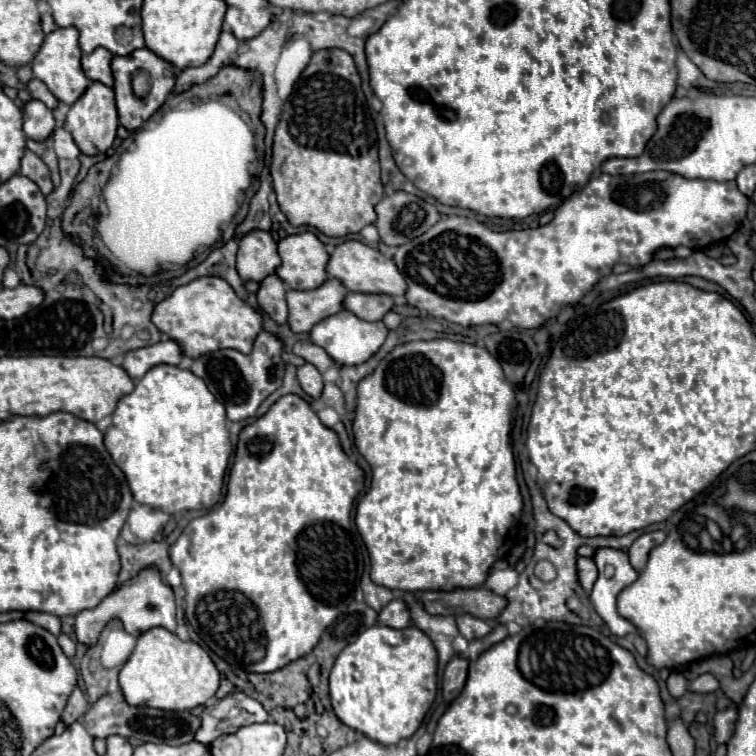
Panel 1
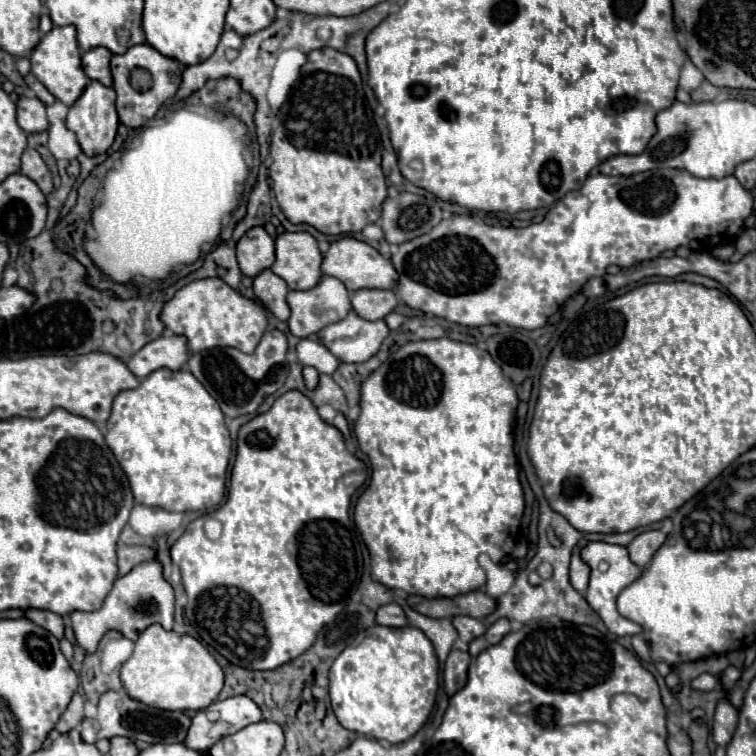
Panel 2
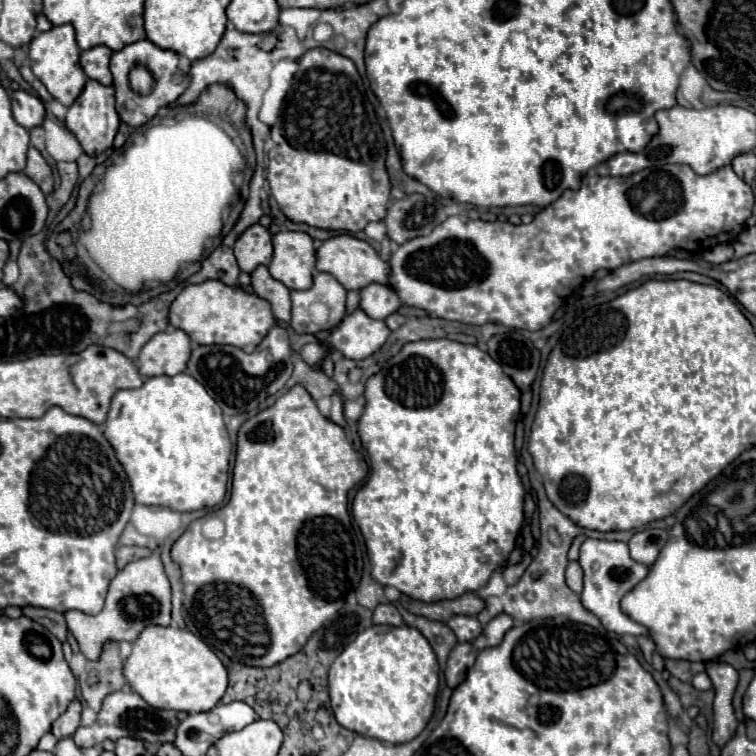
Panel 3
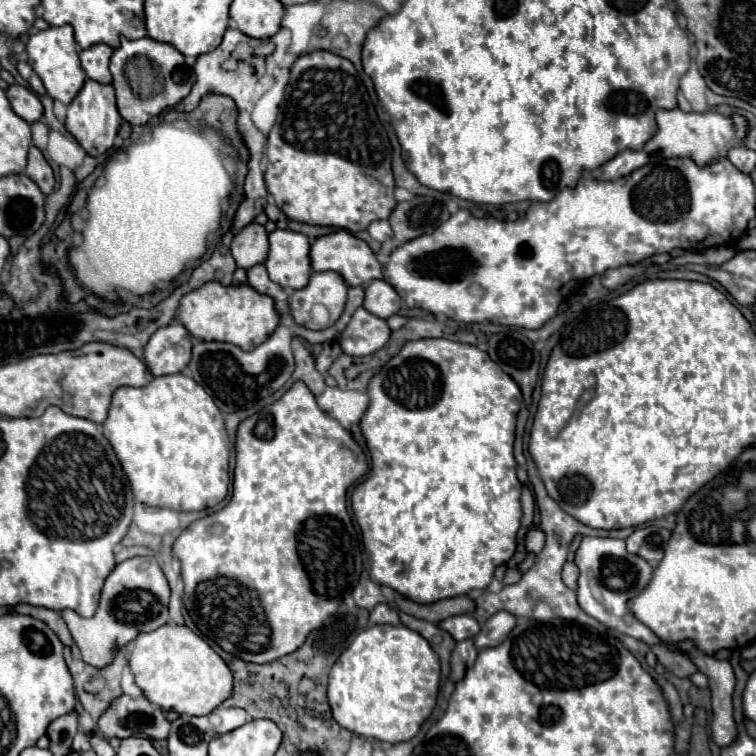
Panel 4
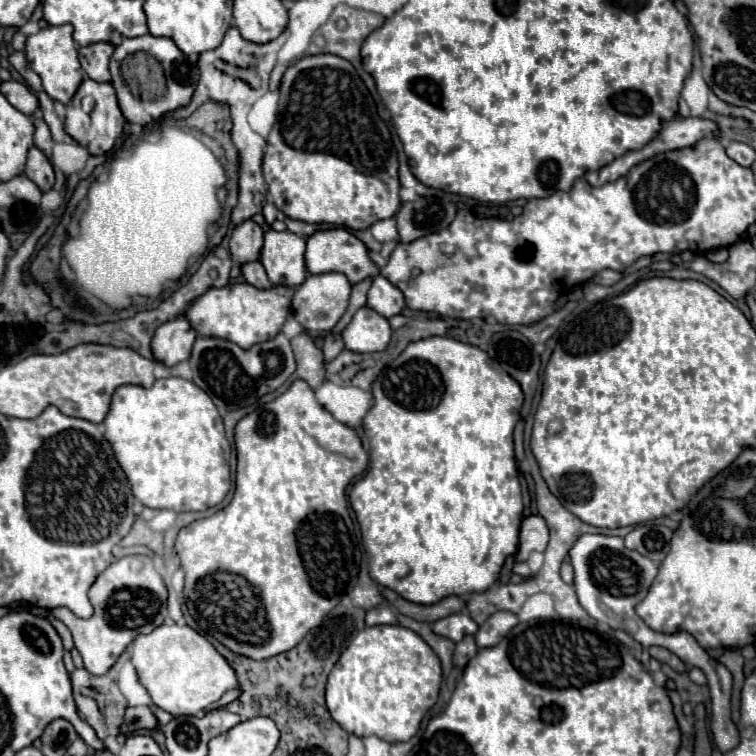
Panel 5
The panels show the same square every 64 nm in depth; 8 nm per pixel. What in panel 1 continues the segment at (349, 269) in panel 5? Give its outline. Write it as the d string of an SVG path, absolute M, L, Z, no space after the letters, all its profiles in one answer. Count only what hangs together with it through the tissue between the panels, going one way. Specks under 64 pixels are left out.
M348 240L340 246L336 246L336 250L332 252L330 262L328 262L328 274L332 278L338 278L344 284L344 288L350 292L388 294L388 296L404 296L406 294L406 280L398 272L394 260L386 258L376 248L370 248L356 240Z

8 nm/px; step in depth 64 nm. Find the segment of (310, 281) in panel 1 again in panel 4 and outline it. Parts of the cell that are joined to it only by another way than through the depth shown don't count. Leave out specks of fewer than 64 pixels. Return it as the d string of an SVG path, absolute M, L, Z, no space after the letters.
M274 230L270 234L270 254L266 260L270 280L282 288L304 288L312 274L310 240L292 230Z

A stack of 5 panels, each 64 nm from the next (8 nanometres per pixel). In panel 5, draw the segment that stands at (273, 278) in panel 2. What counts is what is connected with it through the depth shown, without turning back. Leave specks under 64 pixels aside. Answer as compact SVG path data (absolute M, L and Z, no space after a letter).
M258 260L252 262L252 264L244 264L244 266L242 266L242 274L244 274L244 278L246 278L248 284L252 284L252 286L256 286L256 288L260 288L260 290L266 290L266 288L272 288L272 286L274 286L274 284L268 280L266 270L264 270L264 266L262 266Z

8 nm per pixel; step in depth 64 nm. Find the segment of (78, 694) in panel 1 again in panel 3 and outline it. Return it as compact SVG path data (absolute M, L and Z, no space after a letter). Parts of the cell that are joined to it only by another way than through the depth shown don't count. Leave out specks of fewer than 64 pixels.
M78 700L70 702L68 710L52 724L52 734L62 740L64 736L72 736L76 732L76 728L80 726L80 712L82 712L82 704Z

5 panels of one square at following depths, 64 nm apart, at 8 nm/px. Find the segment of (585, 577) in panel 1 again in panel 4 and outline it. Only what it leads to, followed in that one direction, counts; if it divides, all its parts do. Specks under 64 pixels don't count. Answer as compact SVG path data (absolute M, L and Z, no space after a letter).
M566 562L566 564L564 564L562 580L564 580L564 584L566 584L568 588L576 590L576 586L578 586L578 566L576 566L574 562Z

